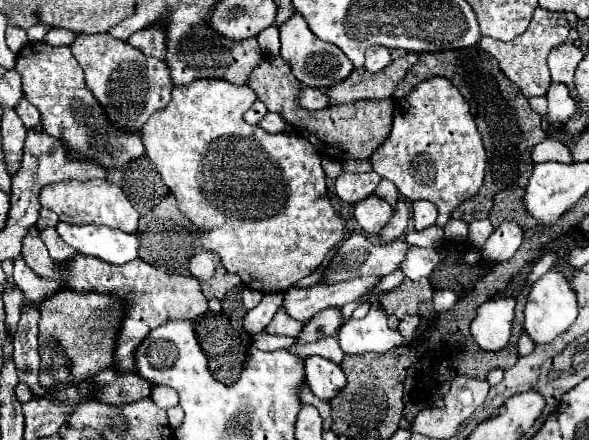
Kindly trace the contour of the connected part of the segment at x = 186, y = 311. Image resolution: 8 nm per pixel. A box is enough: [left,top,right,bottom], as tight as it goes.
[22,229,208,373]

